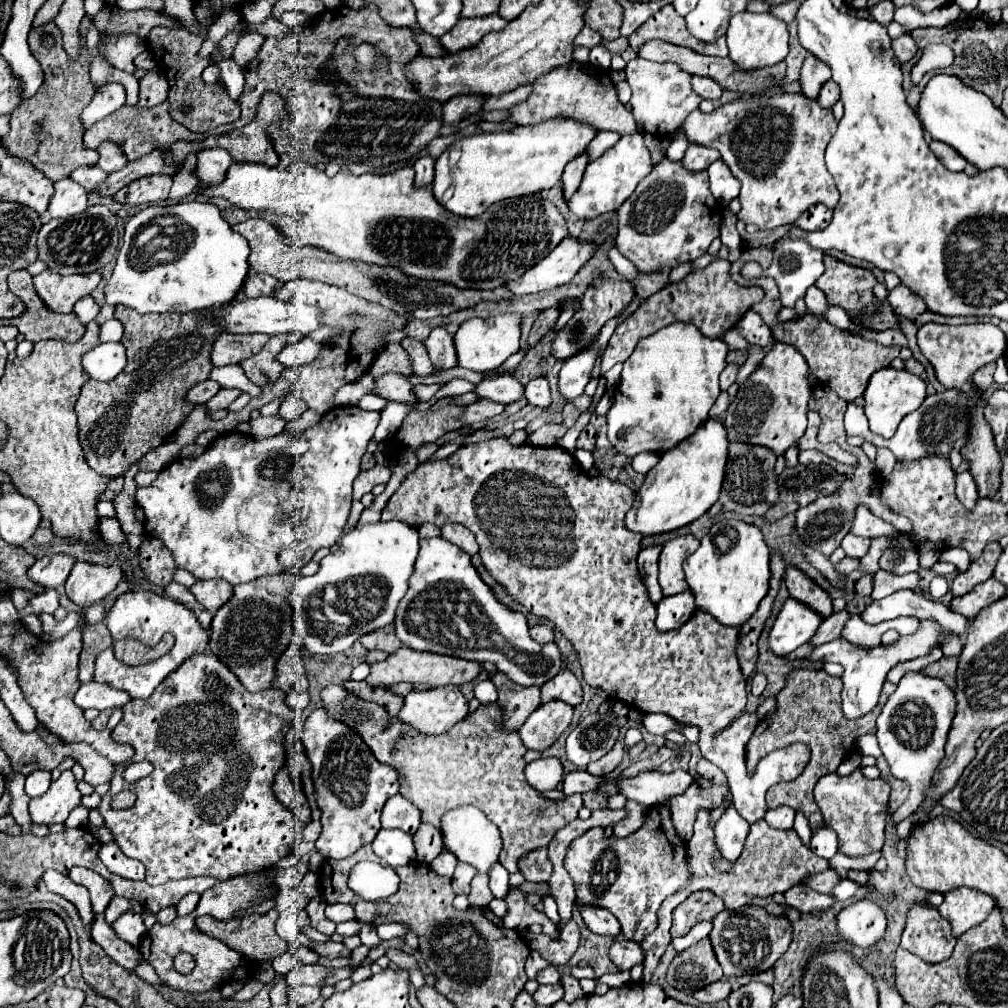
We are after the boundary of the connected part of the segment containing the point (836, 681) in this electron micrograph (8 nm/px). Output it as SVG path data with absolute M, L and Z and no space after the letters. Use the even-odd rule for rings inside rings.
M798 668L792 670L786 678L784 688L776 694L778 698L778 710L774 716L770 716L770 720L762 720L756 726L754 736L748 742L746 748L746 764L748 770L754 770L756 764L770 752L774 752L776 748L786 748L794 742L802 742L810 748L810 760L804 768L804 772L786 784L780 786L772 786L766 794L766 804L770 810L778 808L778 806L790 806L796 812L806 814L806 818L810 820L810 828L818 830L824 826L824 818L814 802L812 790L816 786L816 782L824 776L830 774L838 768L838 764L850 756L852 752L856 752L856 740L864 734L874 734L876 732L876 718L878 712L884 708L888 696L896 690L896 684L892 682L884 682L882 694L880 694L880 702L878 706L868 712L866 716L858 718L858 720L846 720L842 714L842 678L840 676L828 676L824 670L814 670L814 668Z

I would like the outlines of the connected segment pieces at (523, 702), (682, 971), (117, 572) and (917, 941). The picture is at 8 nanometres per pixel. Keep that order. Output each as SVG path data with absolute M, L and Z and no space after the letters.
M496 672L492 682L498 690L498 704L504 708L504 728L518 730L524 720L540 706L540 686L514 684L504 672Z
M704 938L698 944L680 952L672 960L666 976L672 986L688 992L688 990L704 988L706 984L720 980L724 974L722 974L722 966L714 956L712 942Z
M76 562L68 580L66 580L66 594L74 604L90 606L100 602L122 578L122 568L118 566L100 566L90 562Z
M914 902L906 916L906 928L900 946L924 962L934 964L950 958L954 944L956 938L952 936L950 922L942 920L934 906L926 902Z

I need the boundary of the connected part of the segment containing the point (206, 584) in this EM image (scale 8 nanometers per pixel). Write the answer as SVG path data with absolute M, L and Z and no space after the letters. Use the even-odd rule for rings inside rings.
M214 578L214 580L196 580L194 586L190 586L190 592L198 600L198 604L204 606L210 614L214 614L230 596L232 596L232 584L226 580Z

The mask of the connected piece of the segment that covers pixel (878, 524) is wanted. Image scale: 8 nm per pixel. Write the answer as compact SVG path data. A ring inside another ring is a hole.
M864 504L856 506L850 532L852 534L862 534L862 536L868 536L868 538L874 538L874 536L894 536L896 534L896 530L890 524L886 524L878 516L874 516Z

